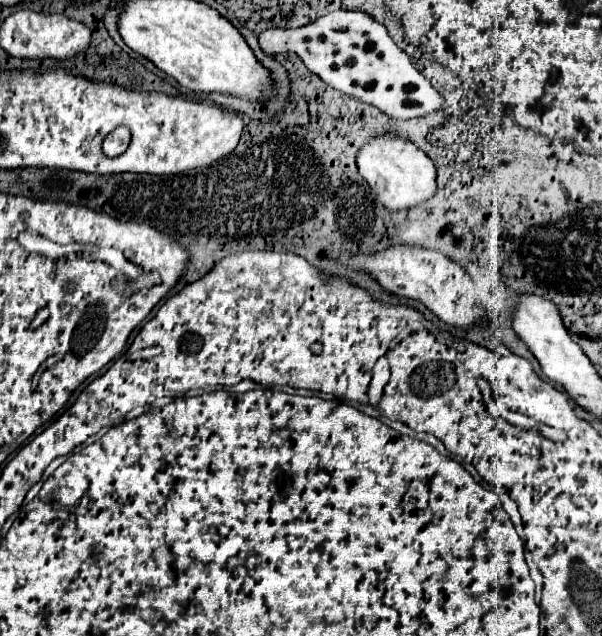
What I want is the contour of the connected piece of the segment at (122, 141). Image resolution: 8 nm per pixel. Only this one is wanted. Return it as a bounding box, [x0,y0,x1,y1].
[104,127,130,157]

